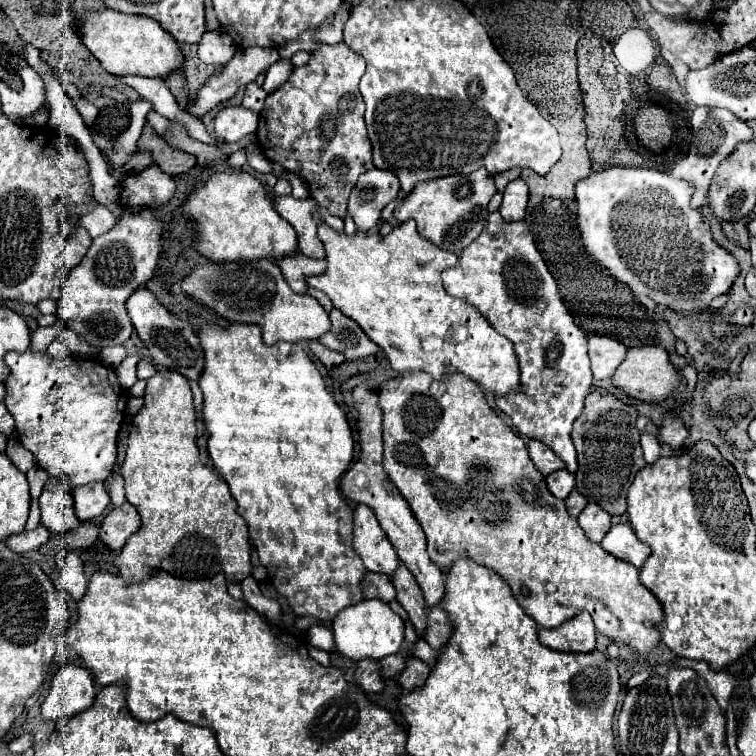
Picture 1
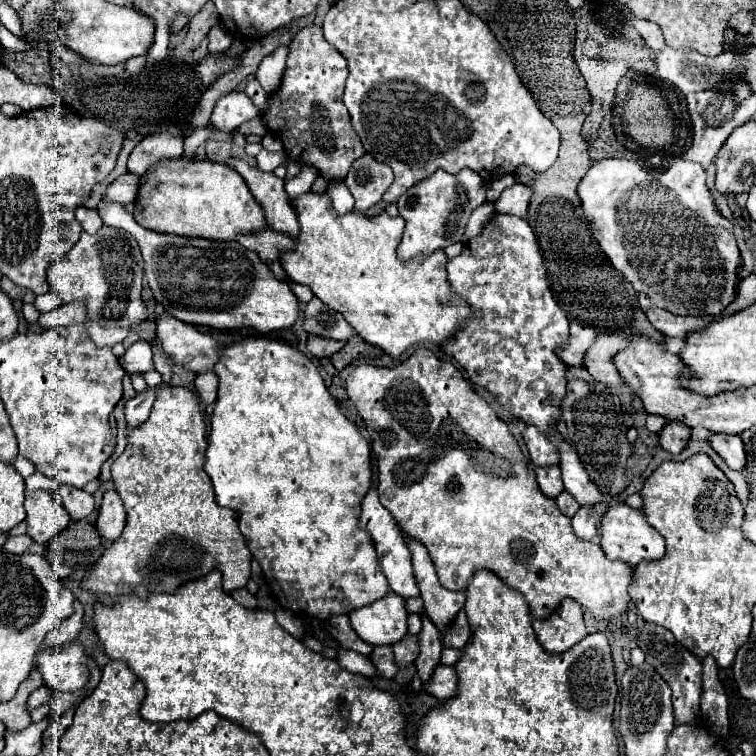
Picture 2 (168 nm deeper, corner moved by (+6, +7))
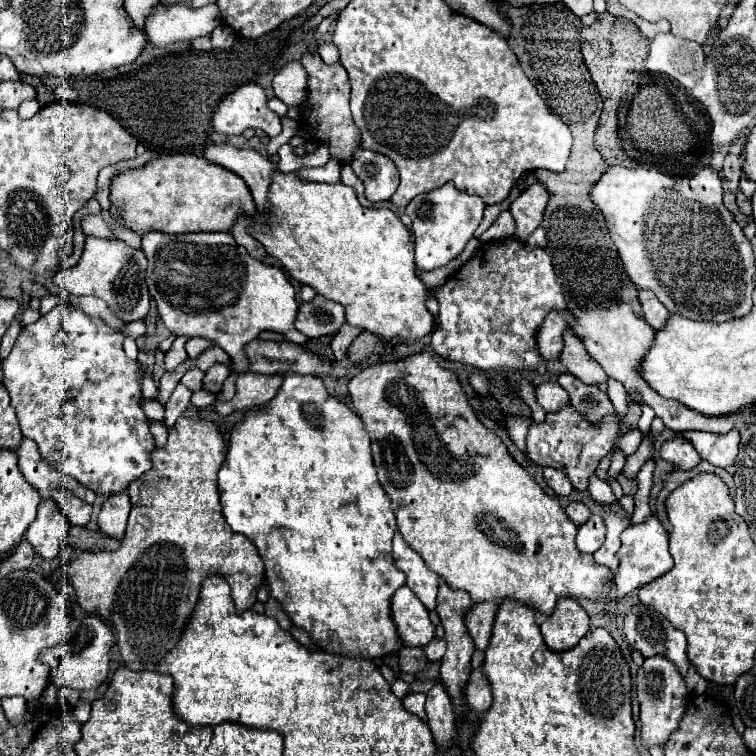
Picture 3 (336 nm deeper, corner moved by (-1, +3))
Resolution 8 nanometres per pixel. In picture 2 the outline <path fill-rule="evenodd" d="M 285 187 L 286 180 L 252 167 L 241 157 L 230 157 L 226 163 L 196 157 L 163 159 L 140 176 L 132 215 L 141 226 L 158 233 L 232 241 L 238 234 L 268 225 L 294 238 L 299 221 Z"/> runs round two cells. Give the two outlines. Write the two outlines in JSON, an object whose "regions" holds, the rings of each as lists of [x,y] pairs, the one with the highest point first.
{"regions":[[[[177,157],[155,163],[140,176],[135,211],[137,222],[158,233],[203,237],[219,241],[236,240],[238,234],[254,233],[266,226],[262,208],[235,169],[207,158]]],[[[230,157],[226,165],[243,177],[249,192],[262,208],[263,219],[269,228],[294,238],[299,233],[299,221],[285,189],[286,180],[252,167],[241,157]]]]}

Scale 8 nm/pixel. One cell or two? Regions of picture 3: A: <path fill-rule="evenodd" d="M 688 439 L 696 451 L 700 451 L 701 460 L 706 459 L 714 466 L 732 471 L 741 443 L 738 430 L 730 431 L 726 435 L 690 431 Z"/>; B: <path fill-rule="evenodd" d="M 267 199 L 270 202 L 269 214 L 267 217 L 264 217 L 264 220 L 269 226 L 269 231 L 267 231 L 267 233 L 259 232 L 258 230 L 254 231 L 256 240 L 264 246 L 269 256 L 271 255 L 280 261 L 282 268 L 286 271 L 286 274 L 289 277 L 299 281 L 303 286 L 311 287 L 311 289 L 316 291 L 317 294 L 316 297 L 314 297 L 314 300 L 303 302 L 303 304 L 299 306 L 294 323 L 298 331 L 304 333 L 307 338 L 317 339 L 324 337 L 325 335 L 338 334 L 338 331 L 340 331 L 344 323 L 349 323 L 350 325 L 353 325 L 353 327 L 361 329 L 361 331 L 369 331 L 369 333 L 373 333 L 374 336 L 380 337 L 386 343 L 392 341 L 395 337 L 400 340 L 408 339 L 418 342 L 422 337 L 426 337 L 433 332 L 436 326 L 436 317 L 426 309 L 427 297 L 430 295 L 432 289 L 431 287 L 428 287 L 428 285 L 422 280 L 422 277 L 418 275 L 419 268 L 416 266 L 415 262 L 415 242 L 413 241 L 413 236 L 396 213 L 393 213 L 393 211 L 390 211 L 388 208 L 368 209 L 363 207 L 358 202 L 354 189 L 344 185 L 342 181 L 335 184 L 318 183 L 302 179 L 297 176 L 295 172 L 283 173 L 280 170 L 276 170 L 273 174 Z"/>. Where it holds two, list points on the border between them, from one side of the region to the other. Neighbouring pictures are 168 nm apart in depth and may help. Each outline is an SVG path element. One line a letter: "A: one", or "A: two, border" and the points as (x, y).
A: one
B: two, border (317, 295), (321, 294), (337, 302), (344, 309), (344, 316), (347, 322)

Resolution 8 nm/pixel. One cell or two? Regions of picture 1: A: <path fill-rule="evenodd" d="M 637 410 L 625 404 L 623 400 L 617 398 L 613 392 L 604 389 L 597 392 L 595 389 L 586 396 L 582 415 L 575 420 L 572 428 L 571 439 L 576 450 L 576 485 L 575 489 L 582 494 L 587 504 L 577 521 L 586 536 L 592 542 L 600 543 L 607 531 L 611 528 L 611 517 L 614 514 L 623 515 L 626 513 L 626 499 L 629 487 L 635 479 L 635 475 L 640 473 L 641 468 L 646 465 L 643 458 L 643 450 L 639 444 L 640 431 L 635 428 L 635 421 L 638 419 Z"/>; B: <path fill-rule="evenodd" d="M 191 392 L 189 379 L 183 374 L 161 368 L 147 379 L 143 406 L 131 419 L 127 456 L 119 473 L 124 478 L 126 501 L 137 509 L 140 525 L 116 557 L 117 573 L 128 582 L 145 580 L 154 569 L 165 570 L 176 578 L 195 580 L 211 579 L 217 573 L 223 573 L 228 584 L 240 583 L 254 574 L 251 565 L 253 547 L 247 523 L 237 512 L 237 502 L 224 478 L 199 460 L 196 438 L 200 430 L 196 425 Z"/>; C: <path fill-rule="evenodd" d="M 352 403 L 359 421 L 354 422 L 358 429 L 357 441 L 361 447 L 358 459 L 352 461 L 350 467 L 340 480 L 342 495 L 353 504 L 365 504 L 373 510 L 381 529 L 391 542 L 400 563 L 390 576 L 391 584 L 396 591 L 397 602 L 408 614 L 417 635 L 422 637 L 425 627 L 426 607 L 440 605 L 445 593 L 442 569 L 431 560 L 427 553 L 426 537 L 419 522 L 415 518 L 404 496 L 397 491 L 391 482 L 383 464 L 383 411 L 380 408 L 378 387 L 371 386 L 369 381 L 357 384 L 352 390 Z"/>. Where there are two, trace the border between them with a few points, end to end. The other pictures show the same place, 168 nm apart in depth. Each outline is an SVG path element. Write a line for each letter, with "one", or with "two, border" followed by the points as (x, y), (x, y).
A: two, border (587, 503), (596, 503), (611, 516)
B: one
C: two, border (400, 563), (414, 578), (427, 605)

